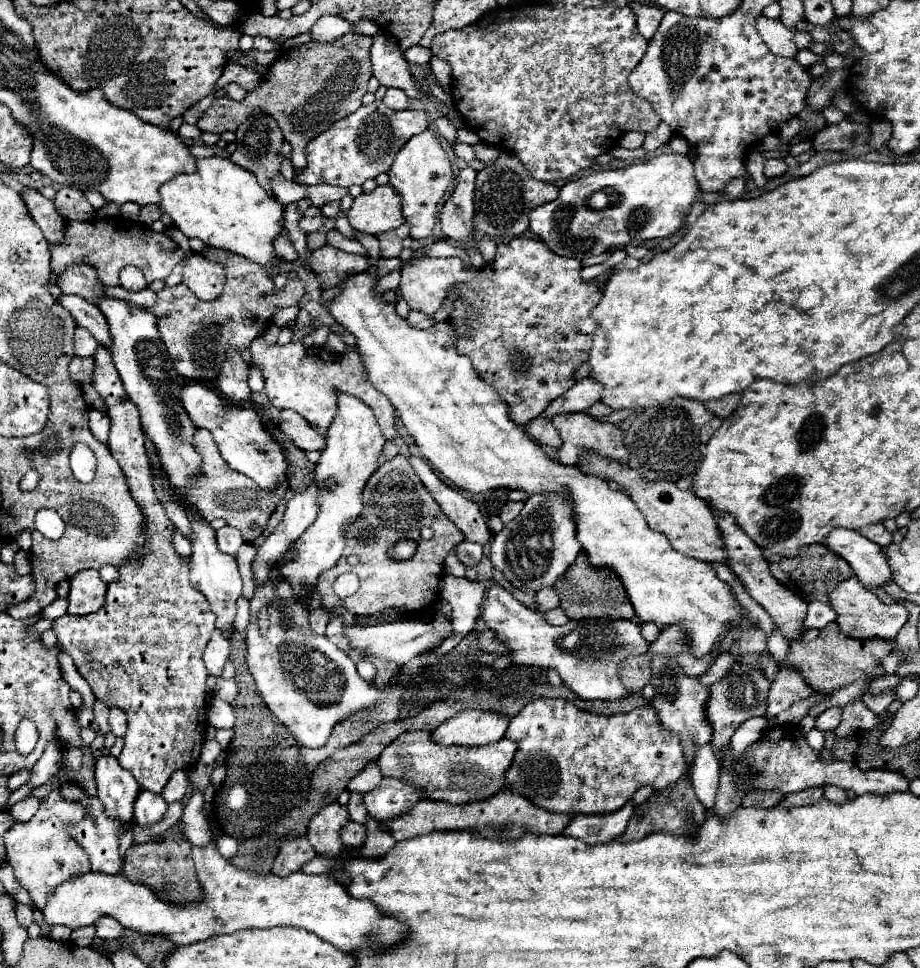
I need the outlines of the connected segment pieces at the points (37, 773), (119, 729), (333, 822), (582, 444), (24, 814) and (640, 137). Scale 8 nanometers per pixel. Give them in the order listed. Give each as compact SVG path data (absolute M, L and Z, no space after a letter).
M48 744L44 756L38 760L38 764L34 766L30 778L28 778L28 786L30 788L40 788L42 784L46 784L54 774L58 774L58 766L62 760L62 750L58 744Z
M110 708L110 730L116 736L126 734L126 714L120 708Z
M338 802L328 804L310 820L306 838L320 856L336 858L340 856L340 850L344 846L340 840L340 830L348 820L350 816L344 806L340 806Z
M588 414L558 416L556 420L552 420L552 424L558 428L560 438L564 440L562 448L558 450L558 462L560 464L578 466L580 464L580 456L584 452L594 452L594 454L604 456L608 460L614 460L618 464L628 464L628 452L626 452L626 448L622 444L622 430L616 424L600 424L600 422L594 422Z
M28 796L28 798L20 800L18 804L14 804L12 808L8 808L6 812L12 816L14 822L24 823L36 814L38 806L40 806L40 802L36 798L32 798L32 796Z
M626 132L626 134L620 138L620 146L622 146L622 148L628 148L628 150L640 148L642 142L644 142L644 134L642 134L642 132Z

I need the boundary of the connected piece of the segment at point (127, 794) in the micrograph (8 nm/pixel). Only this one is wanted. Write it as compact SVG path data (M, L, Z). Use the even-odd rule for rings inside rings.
M100 756L96 760L96 786L108 816L132 822L132 800L136 800L140 784L120 768L114 756Z

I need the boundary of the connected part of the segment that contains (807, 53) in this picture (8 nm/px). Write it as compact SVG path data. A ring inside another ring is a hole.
M808 49L799 50L795 59L801 66L805 68L810 68L816 63L823 62L823 56L817 55Z

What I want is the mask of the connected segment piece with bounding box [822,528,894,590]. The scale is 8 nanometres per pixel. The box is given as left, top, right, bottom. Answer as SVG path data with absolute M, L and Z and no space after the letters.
M836 528L828 534L828 540L824 540L822 544L834 550L838 556L842 556L854 568L864 588L876 590L892 582L894 574L888 564L888 558L884 556L882 546L870 542L858 532Z

